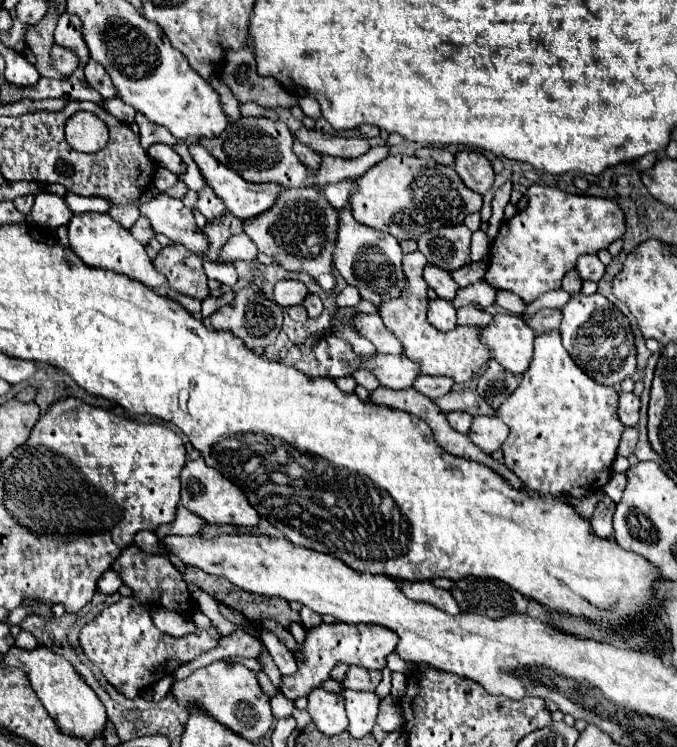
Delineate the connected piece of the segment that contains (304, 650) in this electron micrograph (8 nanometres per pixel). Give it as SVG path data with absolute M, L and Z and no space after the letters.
M263 618L259 622L259 628L273 632L279 638L279 642L285 644L295 656L303 656L303 660L297 660L297 672L293 676L281 678L279 690L287 700L293 700L293 702L301 696L307 696L311 688L321 686L325 680L329 680L331 678L329 674L337 662L345 662L349 666L361 666L367 670L383 670L387 654L393 652L397 646L397 634L375 624L343 624L343 622L319 624L317 628L307 630L303 642L297 642L291 636L291 632L281 624L277 624L275 620Z

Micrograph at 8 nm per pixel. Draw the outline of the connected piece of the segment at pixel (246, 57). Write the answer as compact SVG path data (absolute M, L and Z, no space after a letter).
M249 48L225 56L225 68L221 68L221 80L231 88L233 96L241 104L255 102L263 108L297 106L297 98L289 96L285 88L281 88L281 84L275 84L273 78L257 76L253 52Z

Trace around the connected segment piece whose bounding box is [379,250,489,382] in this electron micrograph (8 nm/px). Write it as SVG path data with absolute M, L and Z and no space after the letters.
M419 250L403 256L403 268L405 268L405 276L407 276L409 284L401 298L379 304L379 316L385 322L385 326L403 342L405 356L419 364L421 374L449 376L455 382L473 380L489 360L489 354L485 352L485 348L481 348L481 344L477 344L479 328L457 326L453 332L439 332L431 324L427 324L425 312L427 312L429 298L427 298L427 284L421 276L425 264L427 264L427 260Z

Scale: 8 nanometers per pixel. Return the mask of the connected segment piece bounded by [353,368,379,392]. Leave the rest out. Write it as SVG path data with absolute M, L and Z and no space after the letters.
M361 368L361 370L353 372L353 378L355 378L359 384L363 384L369 392L371 392L373 388L377 388L377 384L379 384L379 380L373 376L373 372L371 372L369 368Z

